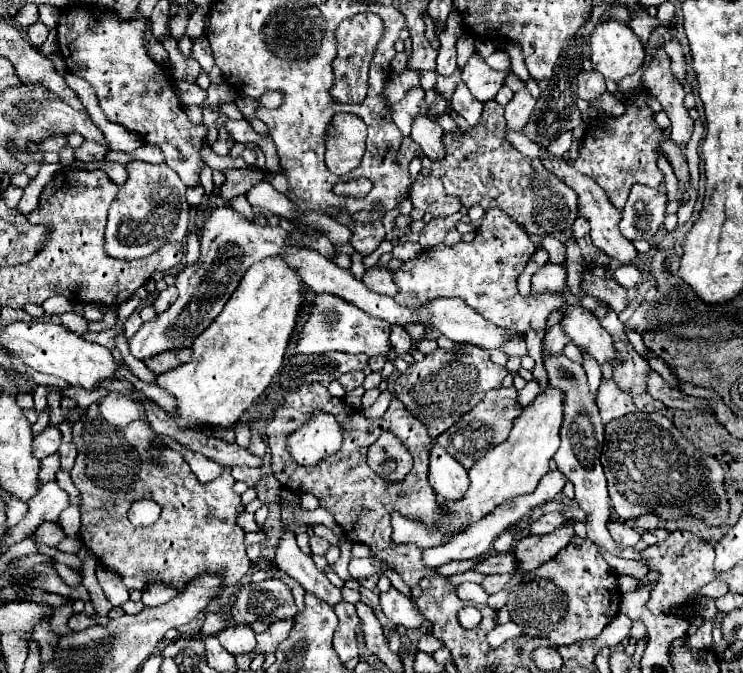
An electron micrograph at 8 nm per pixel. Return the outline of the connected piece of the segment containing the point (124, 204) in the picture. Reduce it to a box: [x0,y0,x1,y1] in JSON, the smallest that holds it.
[106,161,190,259]

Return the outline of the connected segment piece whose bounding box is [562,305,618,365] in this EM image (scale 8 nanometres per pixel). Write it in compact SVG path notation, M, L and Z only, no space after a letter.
M566 305L566 317L562 319L566 335L572 339L576 347L584 347L600 365L610 361L612 365L618 365L618 357L614 351L612 337L602 329L600 321L592 311L584 307Z

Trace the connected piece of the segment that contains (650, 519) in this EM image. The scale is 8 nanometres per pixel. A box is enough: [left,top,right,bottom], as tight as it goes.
[634,515,660,531]

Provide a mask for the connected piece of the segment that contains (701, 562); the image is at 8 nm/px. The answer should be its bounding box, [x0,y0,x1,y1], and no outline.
[642,531,720,615]

